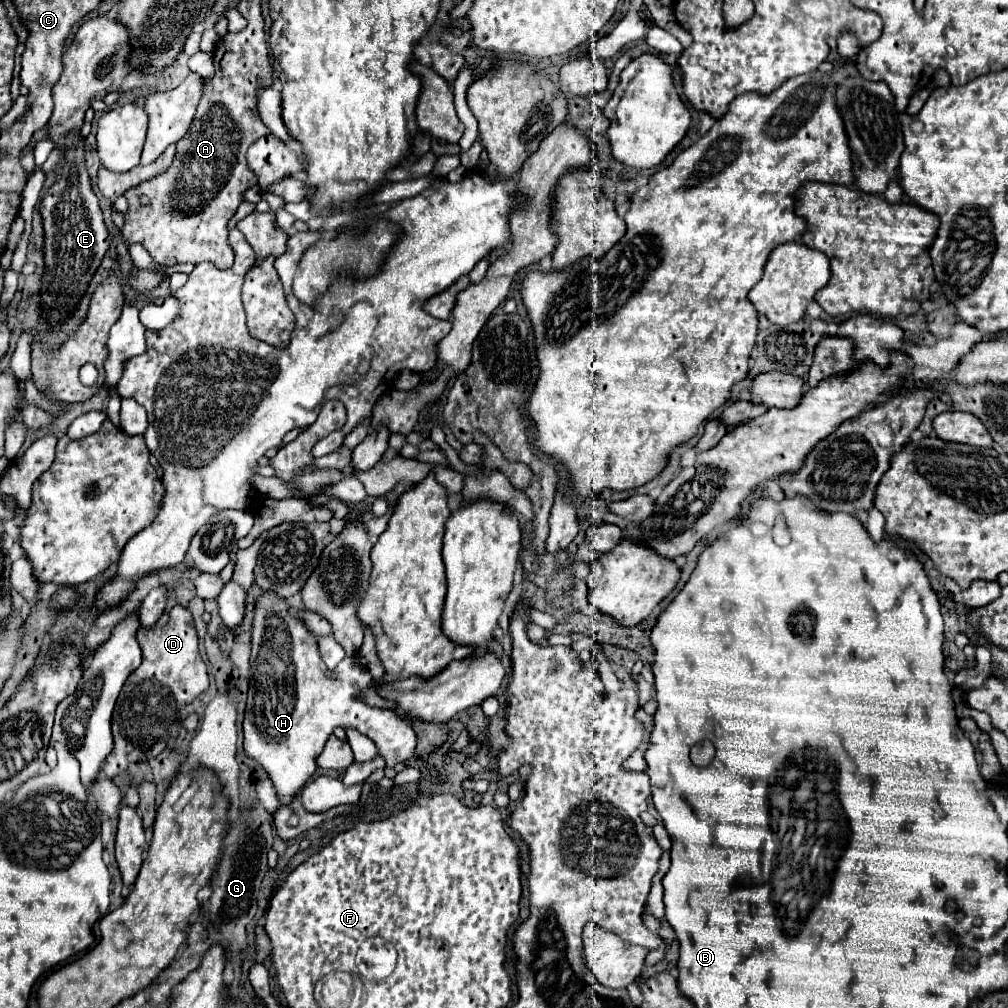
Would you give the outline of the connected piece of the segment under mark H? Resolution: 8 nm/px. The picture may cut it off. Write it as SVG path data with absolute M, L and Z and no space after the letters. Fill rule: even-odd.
M264 593L264 595L260 597L258 605L256 605L256 611L254 611L254 621L252 621L254 629L252 629L252 657L250 657L250 689L248 689L246 717L244 717L244 753L246 753L248 757L252 757L254 761L258 761L258 763L264 767L264 771L266 771L266 773L268 773L268 777L270 777L270 781L274 783L274 789L276 789L278 801L280 801L282 805L292 803L292 799L300 793L300 789L302 789L302 787L308 783L308 779L316 773L316 757L322 753L322 749L324 749L324 745L326 745L328 737L332 735L332 729L334 729L334 727L356 725L360 733L368 735L368 737L376 743L378 753L386 759L386 767L398 767L398 765L400 765L400 763L404 763L406 759L412 759L412 757L414 757L414 747L416 747L414 729L410 727L410 723L408 723L408 721L402 721L402 719L396 715L396 711L390 711L390 709L386 711L386 709L368 707L368 705L360 699L360 691L364 691L364 689L366 689L366 687L370 687L370 683L372 683L372 677L370 677L370 673L366 671L366 668L358 664L355 657L347 656L336 666L334 671L328 671L328 667L326 667L326 665L324 665L324 661L320 659L316 637L314 637L314 635L312 635L312 633L304 627L304 623L302 623L302 621L298 621L298 619L290 617L288 609L290 609L288 601L286 601L286 599L280 599L280 597L278 597L278 595L274 595L274 593Z

